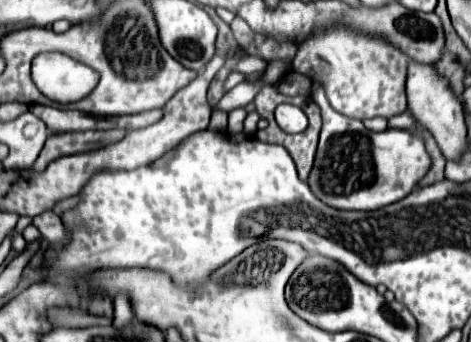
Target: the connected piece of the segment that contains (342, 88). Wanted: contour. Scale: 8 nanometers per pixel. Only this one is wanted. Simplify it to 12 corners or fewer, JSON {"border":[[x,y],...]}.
{"border":[[348,27],[298,43],[292,69],[354,119],[406,111],[408,57]]}

